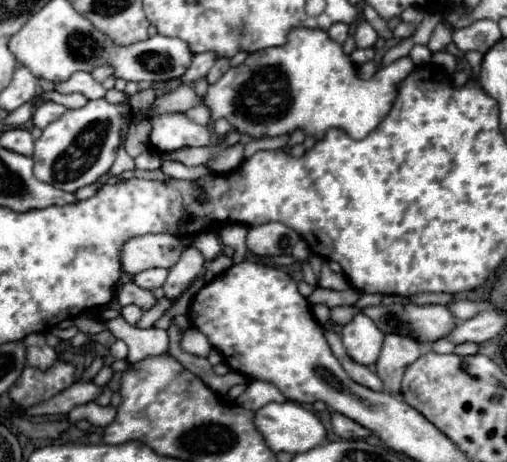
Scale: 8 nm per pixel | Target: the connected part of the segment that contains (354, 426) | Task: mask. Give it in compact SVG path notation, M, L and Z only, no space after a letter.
M333 413L331 417L333 421L333 431L341 437L341 439L365 439L365 437L371 437L373 433L369 429L365 429L363 425L355 423L353 419L341 415L341 413Z

